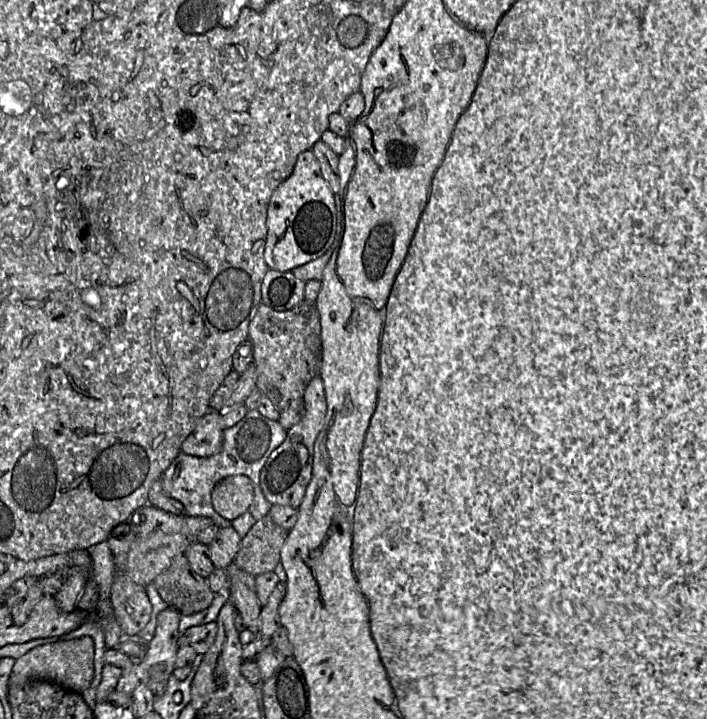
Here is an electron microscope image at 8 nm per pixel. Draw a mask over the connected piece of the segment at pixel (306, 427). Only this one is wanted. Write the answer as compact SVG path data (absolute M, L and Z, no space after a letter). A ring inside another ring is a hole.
M320 376L314 377L303 395L304 414L299 423L287 430L285 441L269 456L260 473L261 488L272 504L298 509L313 474L315 441L324 426L327 415L327 399Z

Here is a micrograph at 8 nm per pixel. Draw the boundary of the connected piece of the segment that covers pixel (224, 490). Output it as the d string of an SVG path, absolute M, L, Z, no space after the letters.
M243 474L223 478L216 483L211 493L215 511L229 521L247 512L253 498L253 482Z

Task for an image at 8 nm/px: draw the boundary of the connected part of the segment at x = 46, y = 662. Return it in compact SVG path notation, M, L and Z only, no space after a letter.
M87 636L37 646L15 660L9 676L8 687L18 686L33 679L42 679L82 694L90 686L93 679L93 658L93 640Z

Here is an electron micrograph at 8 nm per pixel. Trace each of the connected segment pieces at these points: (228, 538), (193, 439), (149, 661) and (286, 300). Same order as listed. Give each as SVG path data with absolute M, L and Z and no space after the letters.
M231 525L219 528L209 544L209 557L215 568L226 569L234 561L241 540L238 532Z
M208 411L183 441L181 452L197 457L217 454L223 445L221 412Z
M172 607L158 614L155 633L148 642L146 655L136 664L140 684L149 688L154 696L165 692L168 678L176 668L180 618L179 611Z
M269 268L261 284L261 303L277 311L294 309L304 302L305 284L291 271Z

